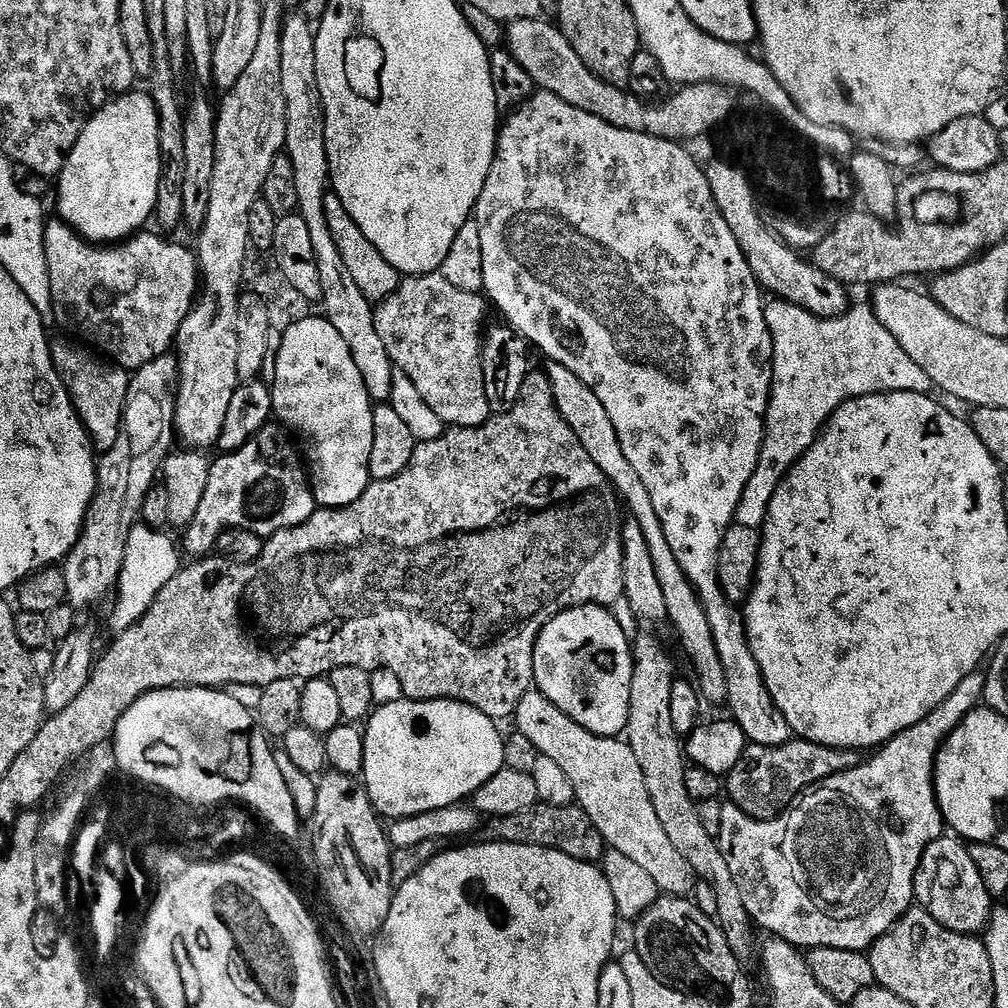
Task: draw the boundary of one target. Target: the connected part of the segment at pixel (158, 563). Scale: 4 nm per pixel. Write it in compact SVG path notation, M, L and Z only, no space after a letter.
M145 527L143 531L144 540L133 538L126 546L118 581L118 595L115 597L116 605L112 608L112 624L116 630L131 628L133 624L137 624L150 610L150 606L162 590L162 586L166 586L166 582L170 582L170 578L174 578L182 567L177 541L175 544L167 536L169 534L167 531L149 527Z

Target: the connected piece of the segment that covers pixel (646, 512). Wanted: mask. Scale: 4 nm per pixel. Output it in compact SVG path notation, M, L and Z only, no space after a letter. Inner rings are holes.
M551 365L547 371L548 380L552 384L555 404L559 413L574 430L578 442L590 454L594 466L602 470L602 474L616 489L616 495L622 501L623 507L632 511L635 527L639 528L646 546L650 550L650 558L654 562L654 570L658 578L658 586L662 590L662 598L666 602L666 620L672 623L676 636L680 639L680 648L688 655L692 663L692 672L696 675L696 684L700 692L712 704L723 705L727 698L726 675L722 661L715 646L713 631L706 610L700 601L696 588L688 580L688 576L678 566L678 558L674 558L674 550L670 550L670 542L666 542L666 534L662 530L662 522L654 510L654 502L650 502L650 490L638 478L634 466L630 466L626 454L622 454L622 442L618 442L618 434L614 430L614 422L603 409L598 396L576 375L570 374L565 367Z

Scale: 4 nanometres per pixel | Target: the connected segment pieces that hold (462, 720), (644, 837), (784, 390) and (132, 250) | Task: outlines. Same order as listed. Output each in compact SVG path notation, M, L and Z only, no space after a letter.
M405 698L398 702L381 704L368 716L366 726L368 728L365 727L363 729L364 771L362 773L362 784L363 787L368 789L368 797L372 799L372 804L376 807L377 813L389 821L401 820L407 816L417 816L423 812L438 810L451 804L467 801L473 792L479 790L486 782L490 782L490 778L494 778L494 774L498 774L500 769L505 767L506 764L506 760L504 760L504 740L500 737L499 730L496 729L499 728L497 721L490 719L490 717L478 710L474 710L474 706L463 704L457 700L409 700Z
M538 690L527 692L518 702L514 723L517 730L537 748L535 751L539 755L550 758L562 770L562 774L566 774L576 795L576 804L584 809L590 822L594 822L594 826L602 834L605 845L613 852L626 854L626 858L630 858L637 866L642 866L642 870L646 870L646 874L654 878L661 893L684 896L688 883L693 883L694 877L687 862L678 854L678 850L674 850L670 838L666 838L666 830L662 830L658 814L654 814L654 802L650 802L642 768L638 766L638 760L634 758L627 742L620 738L596 736L588 732L582 726L578 726L578 722L562 714L562 710L558 710L558 706L554 706L554 702L550 702Z
M776 298L765 305L764 313L766 314L766 326L772 335L772 347L770 349L770 357L772 356L772 364L770 360L772 396L768 399L768 413L764 415L764 441L760 447L760 461L756 467L756 473L750 478L750 482L742 494L742 502L738 506L735 518L735 523L746 527L752 527L757 530L763 529L764 519L768 517L768 507L770 506L770 502L774 498L778 486L784 481L785 476L787 476L788 471L790 471L793 466L795 466L796 463L808 453L810 446L816 441L817 436L823 432L824 426L827 424L829 418L831 418L831 416L835 414L836 411L847 402L847 400L856 400L860 396L873 396L879 392L923 392L928 394L931 393L934 388L931 378L925 374L922 370L922 366L918 366L918 362L914 362L914 358L910 358L910 354L906 354L906 350L902 350L898 338L894 338L894 334L890 334L890 330L886 330L886 326L880 321L879 316L876 315L871 307L865 306L865 308L852 308L849 312L847 309L847 311L838 318L830 318L827 320L821 316L810 314L798 306L787 304L787 302L782 299Z
M59 218L49 219L44 230L50 294L56 307L54 316L66 327L73 328L85 345L93 344L88 346L101 348L105 352L103 355L113 365L125 370L141 368L159 356L169 355L175 345L179 327L198 296L198 264L193 253L188 253L182 245L171 244L163 240L168 238L160 236L151 236L148 230L144 230L123 242L97 246L73 232Z

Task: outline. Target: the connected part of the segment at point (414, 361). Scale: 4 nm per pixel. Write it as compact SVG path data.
M433 274L405 279L399 290L390 299L379 301L375 309L378 338L382 338L386 354L418 386L426 406L446 426L477 428L493 415L483 382L484 304L483 295L458 290L444 276Z

